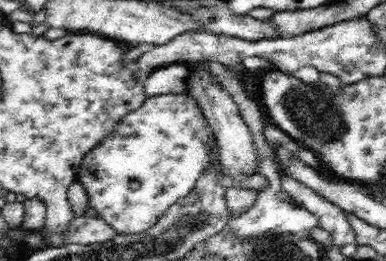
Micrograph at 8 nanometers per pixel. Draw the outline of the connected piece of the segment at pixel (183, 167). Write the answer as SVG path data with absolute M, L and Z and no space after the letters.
M168 92L145 97L138 108L124 114L114 124L114 129L85 154L77 170L76 179L88 191L89 206L95 208L99 216L117 230L118 235L144 232L154 226L156 220L170 205L174 205L178 198L194 191L202 175L210 171L221 174L217 139L196 99L188 92Z

